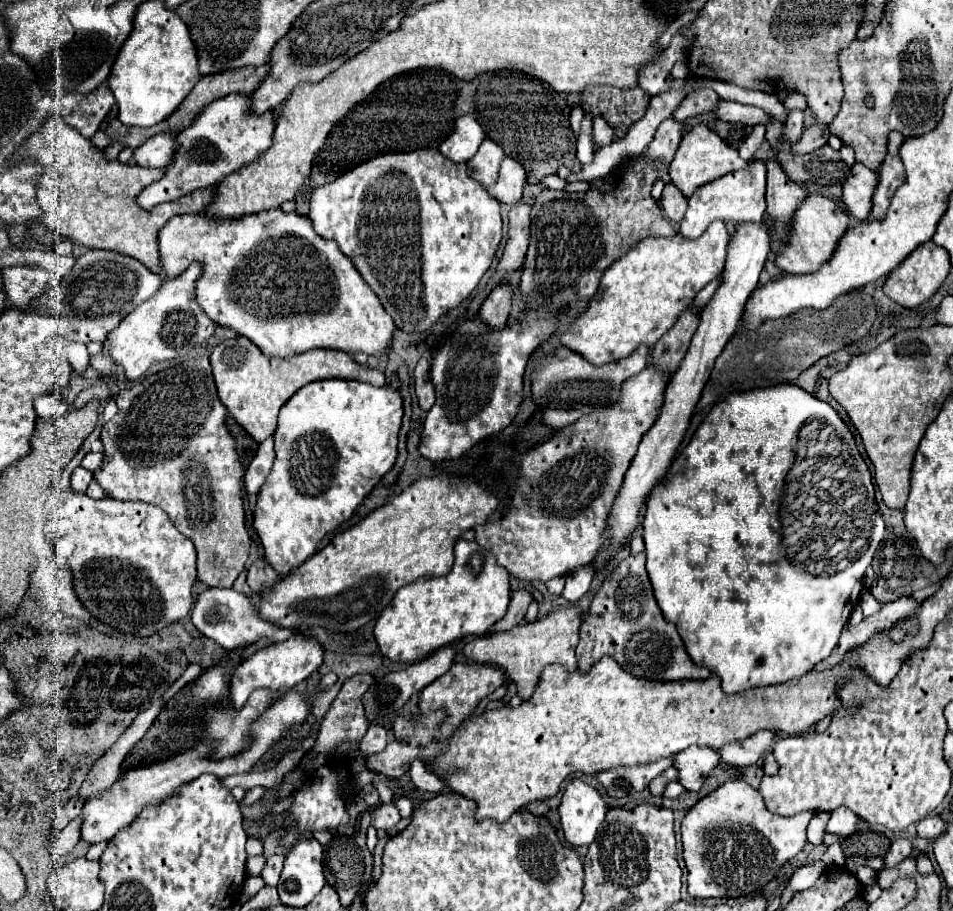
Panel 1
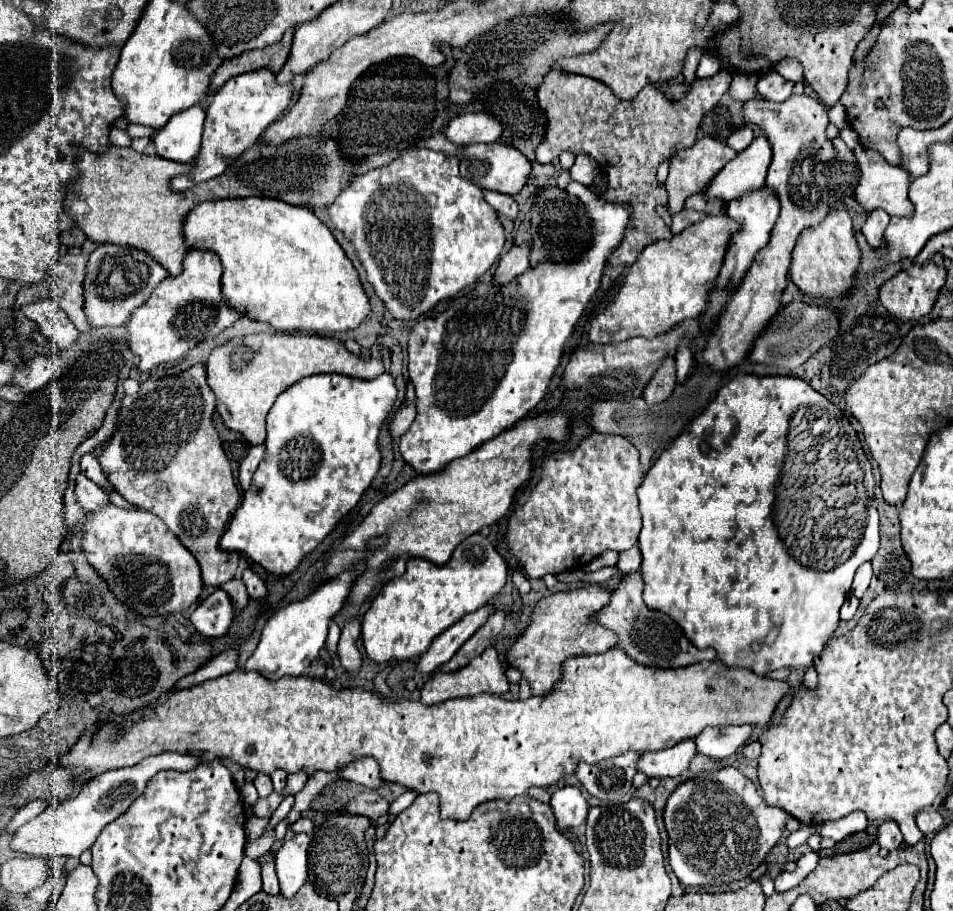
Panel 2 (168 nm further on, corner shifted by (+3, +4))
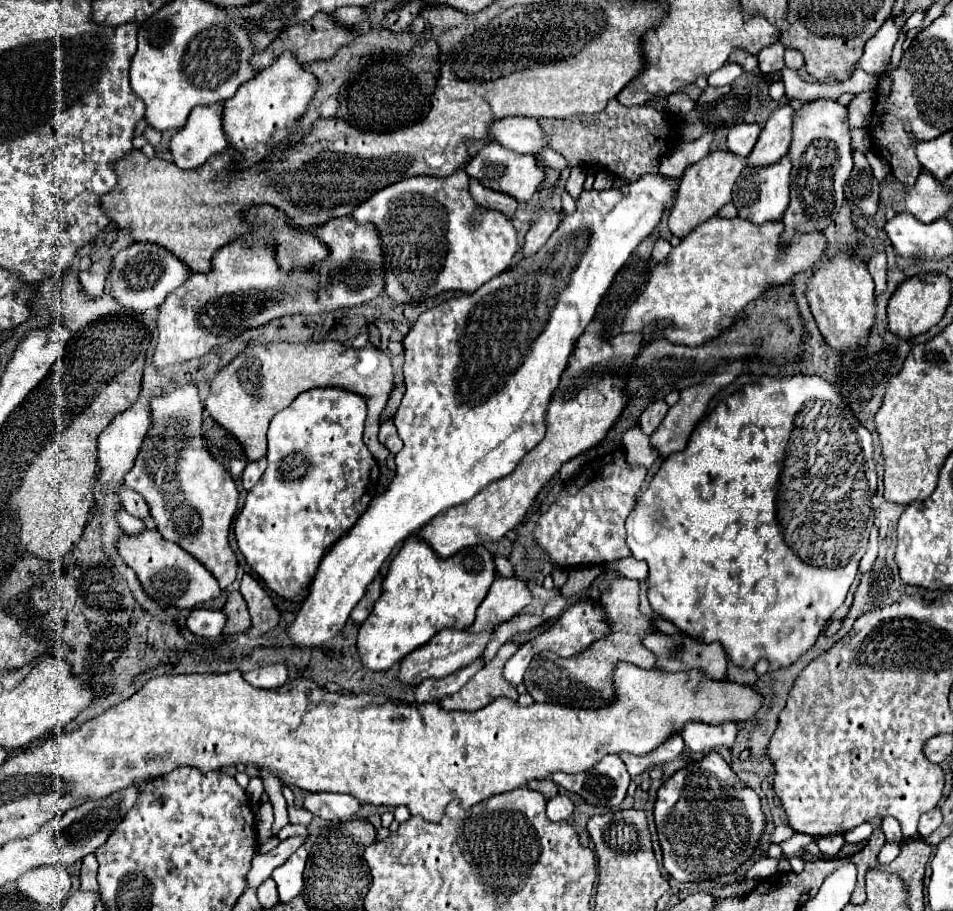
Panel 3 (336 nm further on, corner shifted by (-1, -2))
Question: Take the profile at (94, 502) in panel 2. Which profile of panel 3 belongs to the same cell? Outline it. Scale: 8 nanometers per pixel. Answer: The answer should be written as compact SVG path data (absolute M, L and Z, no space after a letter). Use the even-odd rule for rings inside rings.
M117 509L117 511L115 511L115 519L117 519L119 527L121 527L125 533L139 533L139 531L145 527L141 519L129 515L125 509Z

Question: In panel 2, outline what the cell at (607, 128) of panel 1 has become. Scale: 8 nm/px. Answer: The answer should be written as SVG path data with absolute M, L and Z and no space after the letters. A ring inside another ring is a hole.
M577 155L577 159L575 159L573 167L569 169L569 173L571 173L571 179L573 179L573 181L583 183L583 185L591 185L593 179L597 177L599 169L597 169L597 163L595 163L591 157L587 157L587 155Z

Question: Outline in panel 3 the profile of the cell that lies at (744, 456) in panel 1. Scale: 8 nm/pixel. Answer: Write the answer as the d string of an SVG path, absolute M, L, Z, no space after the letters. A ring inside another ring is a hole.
M763 375L759 381L749 383L747 391L737 391L721 401L707 417L699 421L691 433L687 447L663 461L647 491L639 495L635 509L627 517L627 545L635 559L643 559L649 565L649 603L659 617L673 623L695 641L719 641L727 657L745 671L753 671L761 659L767 659L773 669L787 669L815 645L817 637L827 629L827 621L843 605L849 593L849 587L857 575L859 561L867 551L871 529L875 527L875 509L871 507L871 497L875 493L877 473L873 463L871 433L855 419L853 411L843 403L833 385L813 375Z

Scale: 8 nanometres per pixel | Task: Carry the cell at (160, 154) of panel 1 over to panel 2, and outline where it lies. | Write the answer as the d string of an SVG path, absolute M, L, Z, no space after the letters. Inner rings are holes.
M201 105L183 109L155 135L157 155L177 163L191 163L201 149L205 109Z

